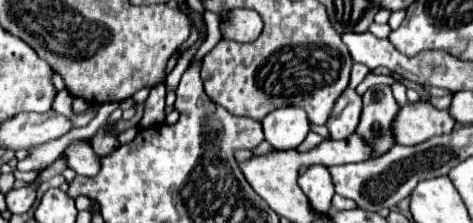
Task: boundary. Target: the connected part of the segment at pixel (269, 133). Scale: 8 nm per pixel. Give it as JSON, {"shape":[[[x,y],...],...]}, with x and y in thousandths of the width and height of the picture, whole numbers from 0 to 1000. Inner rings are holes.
{"shape":[[[598,475],[590,493],[577,493],[556,529],[552,556],[560,628],[586,673],[632,655],[653,592],[649,511],[628,475]]]}

